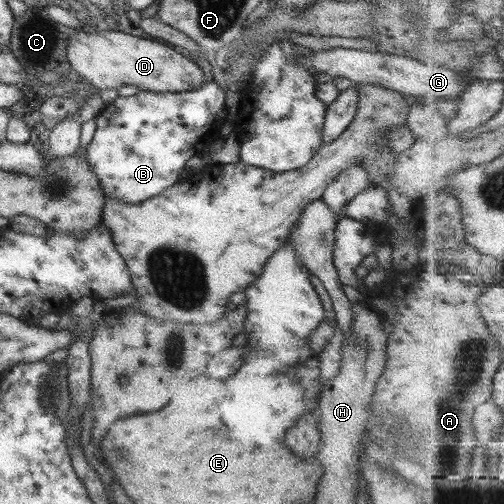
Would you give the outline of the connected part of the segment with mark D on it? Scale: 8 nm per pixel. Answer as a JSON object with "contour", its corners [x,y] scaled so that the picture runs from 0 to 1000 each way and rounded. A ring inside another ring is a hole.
{"contour":[[[204,54],[183,67],[159,62],[137,71],[129,119],[141,141],[192,179],[266,171],[288,183],[353,185],[391,179],[415,155],[403,133],[331,89],[244,63],[214,62]]]}

